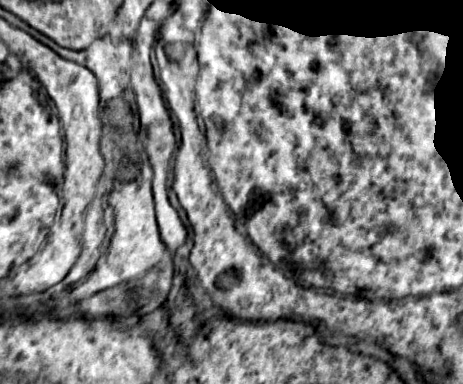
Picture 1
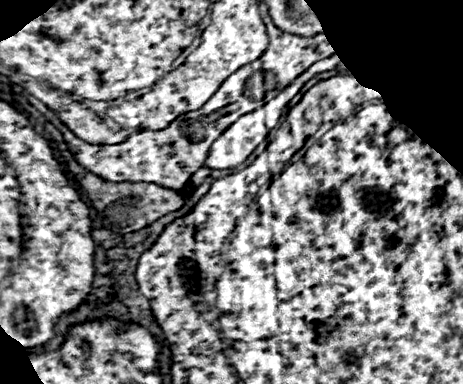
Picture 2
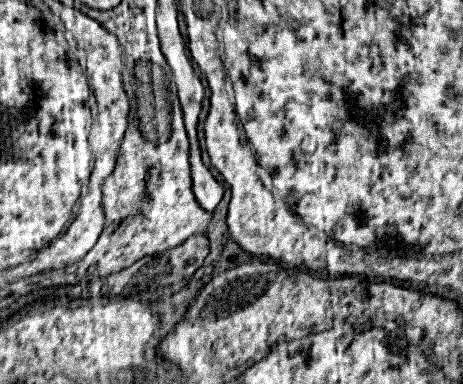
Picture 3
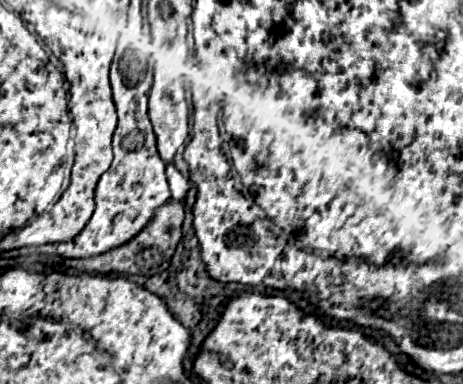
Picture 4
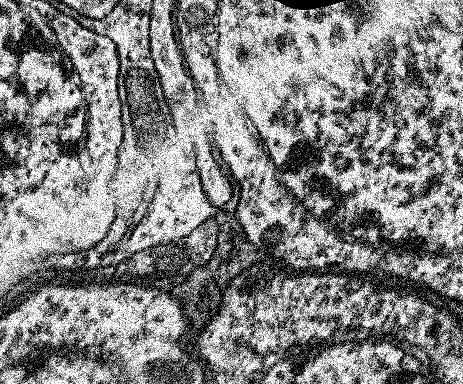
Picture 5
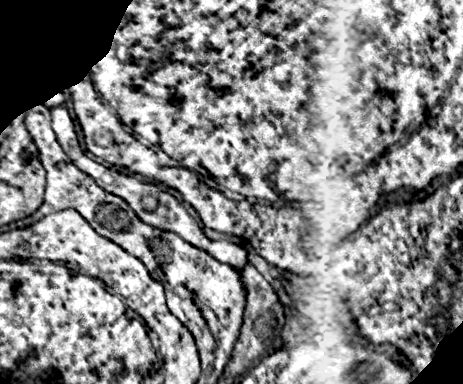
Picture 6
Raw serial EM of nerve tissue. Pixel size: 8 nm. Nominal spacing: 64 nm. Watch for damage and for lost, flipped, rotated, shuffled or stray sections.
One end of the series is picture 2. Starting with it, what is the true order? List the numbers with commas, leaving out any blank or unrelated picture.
2, 4, 6, 1, 5, 3

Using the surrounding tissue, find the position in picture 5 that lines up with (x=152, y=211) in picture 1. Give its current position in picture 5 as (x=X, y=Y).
(x=195, y=166)

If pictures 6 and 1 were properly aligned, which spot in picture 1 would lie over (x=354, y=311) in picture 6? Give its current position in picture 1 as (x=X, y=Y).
(x=191, y=375)

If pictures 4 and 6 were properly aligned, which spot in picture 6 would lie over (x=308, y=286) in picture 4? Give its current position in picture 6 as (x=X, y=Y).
(x=388, y=193)

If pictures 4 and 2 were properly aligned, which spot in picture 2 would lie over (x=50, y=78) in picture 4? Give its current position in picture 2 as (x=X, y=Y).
(x=193, y=26)

